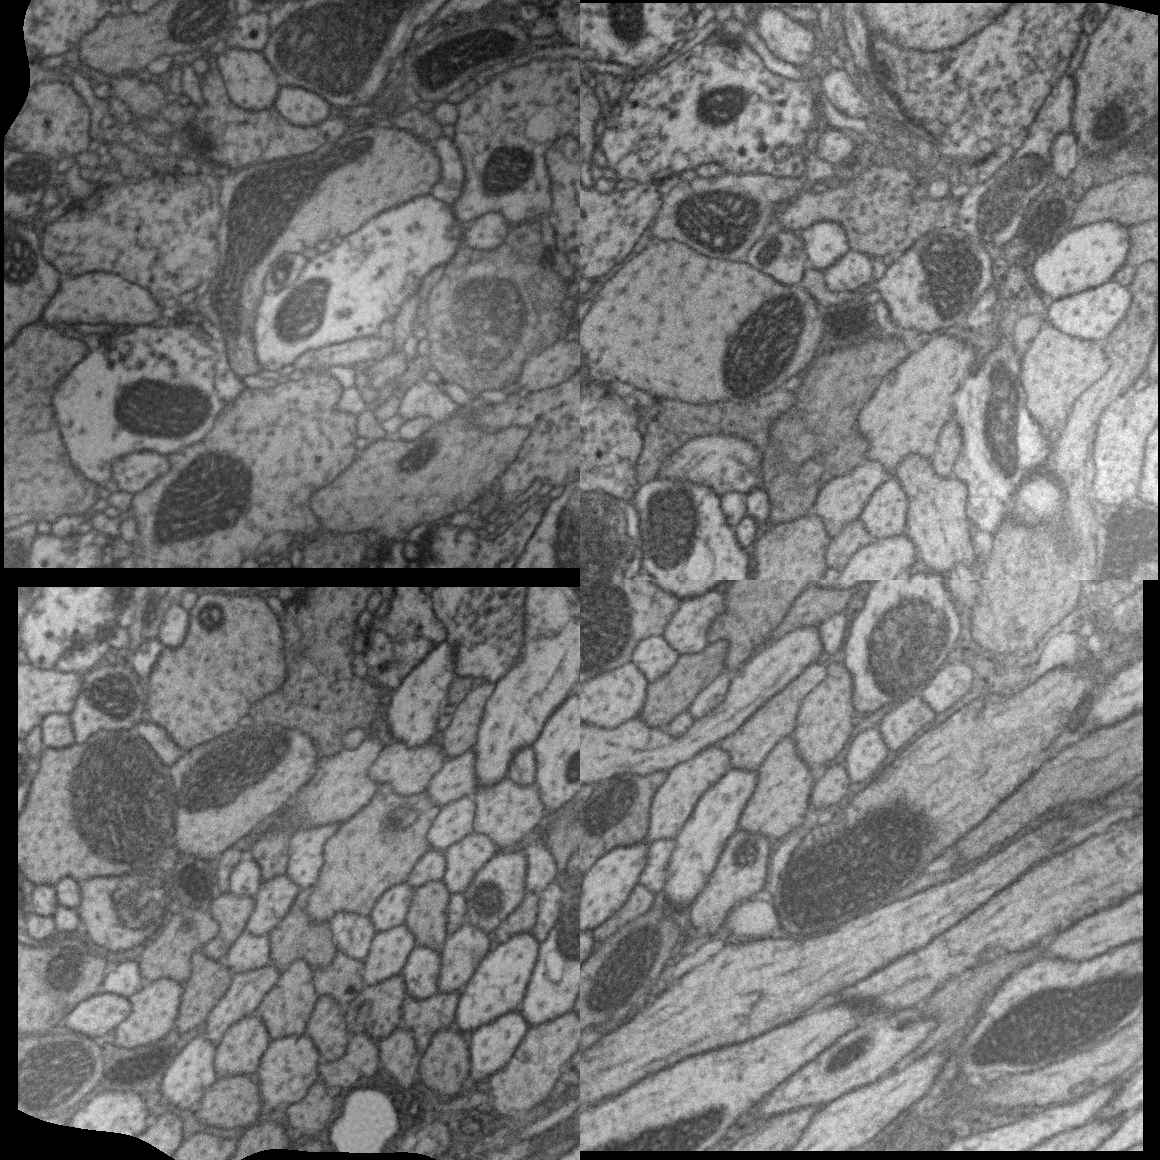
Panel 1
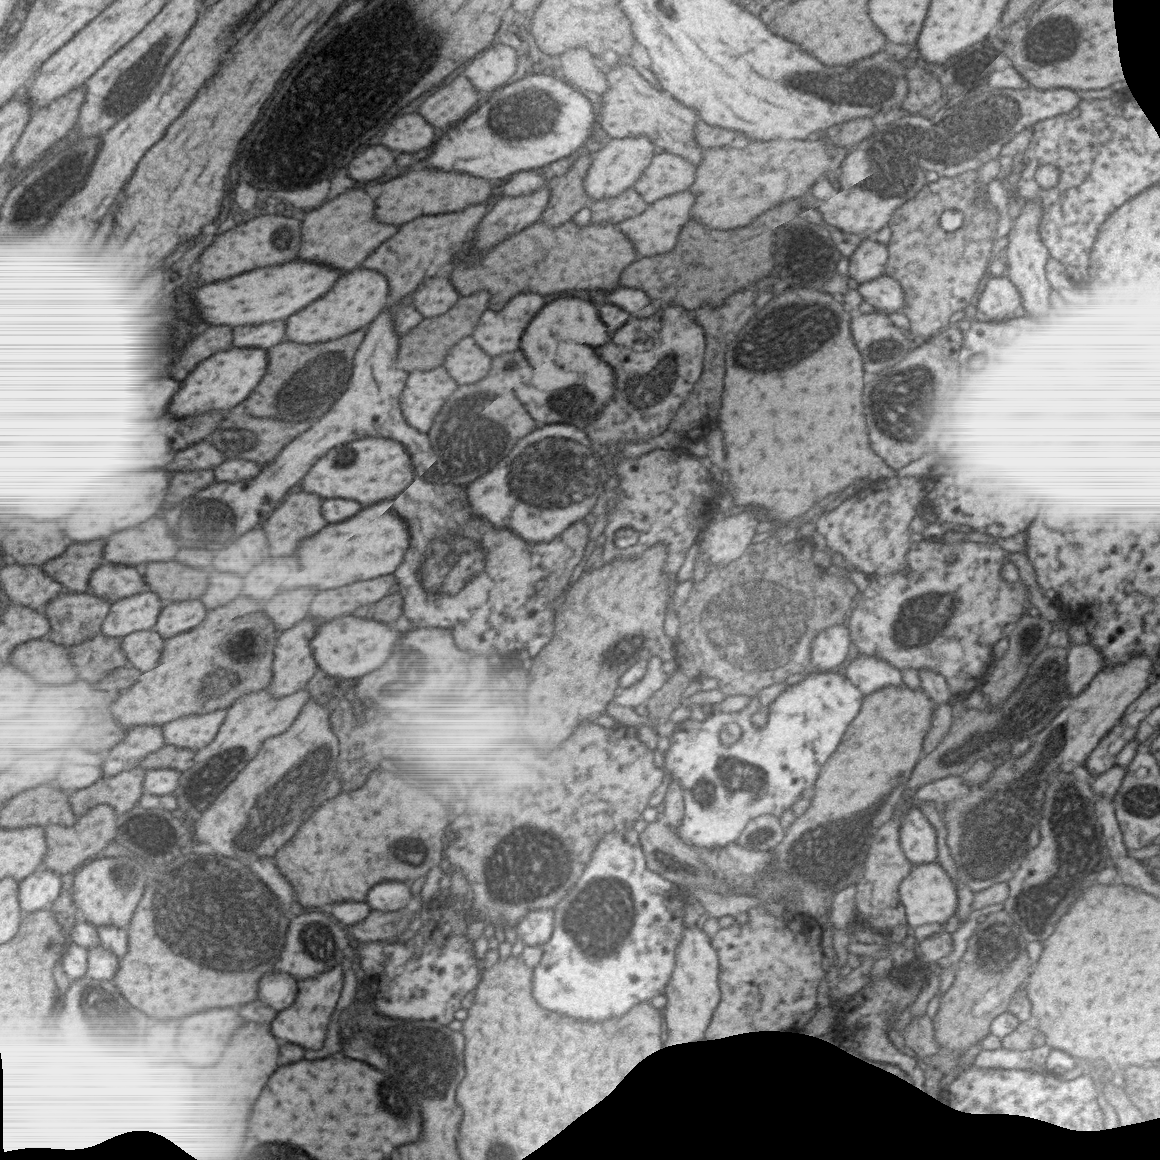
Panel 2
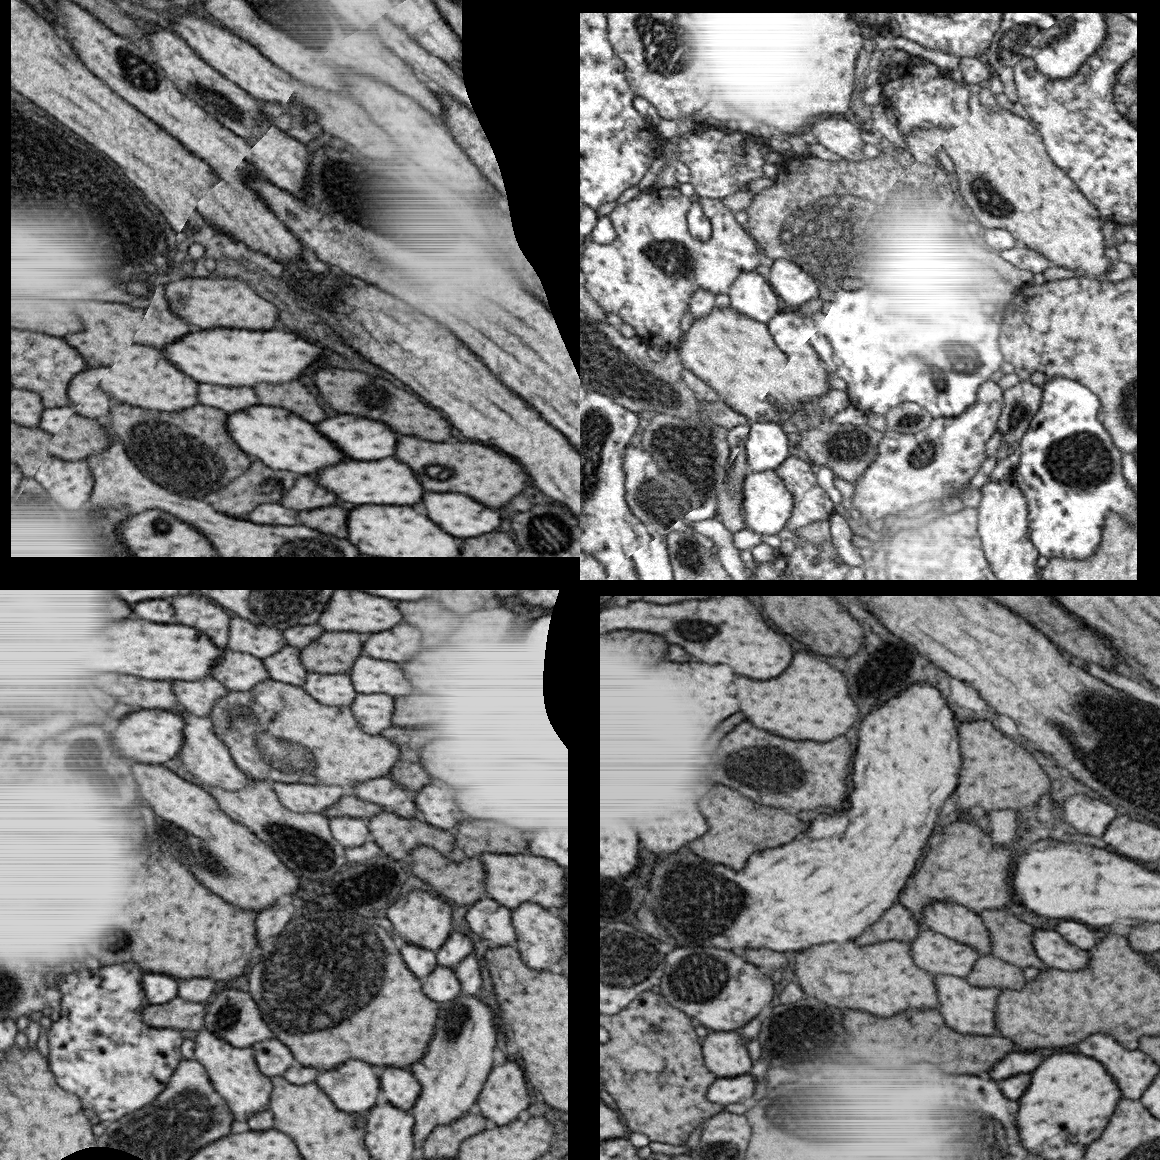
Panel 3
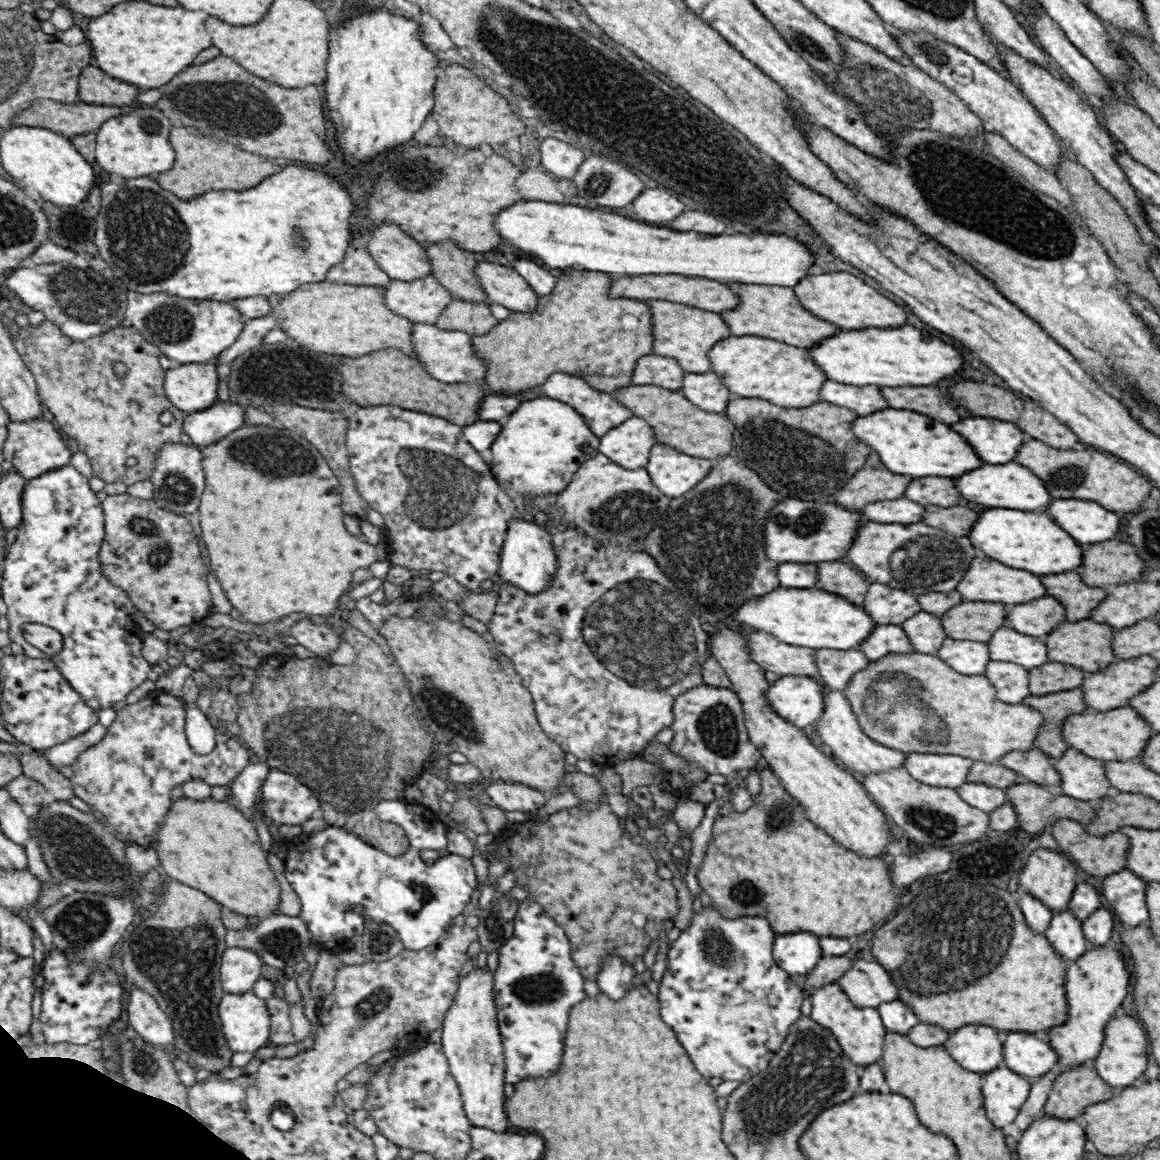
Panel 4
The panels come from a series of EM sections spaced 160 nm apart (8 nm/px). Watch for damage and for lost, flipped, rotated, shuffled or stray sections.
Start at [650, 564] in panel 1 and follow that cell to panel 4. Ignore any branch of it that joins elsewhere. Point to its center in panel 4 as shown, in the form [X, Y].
[539, 453]

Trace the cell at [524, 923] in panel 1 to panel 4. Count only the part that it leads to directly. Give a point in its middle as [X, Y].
[957, 521]

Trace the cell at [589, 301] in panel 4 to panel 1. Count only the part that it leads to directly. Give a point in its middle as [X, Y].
[790, 566]

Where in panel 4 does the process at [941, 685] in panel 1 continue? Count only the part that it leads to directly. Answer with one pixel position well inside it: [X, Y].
[560, 158]

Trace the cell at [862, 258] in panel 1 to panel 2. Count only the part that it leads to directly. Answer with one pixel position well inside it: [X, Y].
[866, 262]

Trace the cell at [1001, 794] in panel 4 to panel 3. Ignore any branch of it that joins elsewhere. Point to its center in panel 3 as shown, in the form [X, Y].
[350, 833]

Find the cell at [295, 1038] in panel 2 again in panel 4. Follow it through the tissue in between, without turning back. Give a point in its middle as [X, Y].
[860, 1031]

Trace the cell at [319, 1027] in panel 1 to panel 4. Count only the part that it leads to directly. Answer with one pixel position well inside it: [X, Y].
[1104, 692]

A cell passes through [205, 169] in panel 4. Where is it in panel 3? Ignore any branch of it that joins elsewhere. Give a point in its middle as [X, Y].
[739, 826]

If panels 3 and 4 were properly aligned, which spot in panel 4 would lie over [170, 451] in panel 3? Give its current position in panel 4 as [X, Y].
[777, 448]

